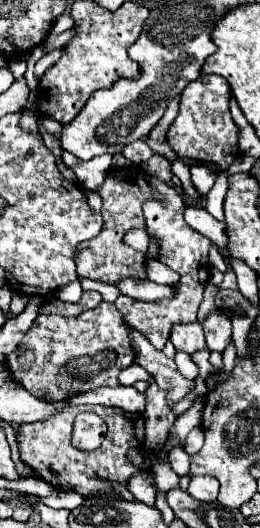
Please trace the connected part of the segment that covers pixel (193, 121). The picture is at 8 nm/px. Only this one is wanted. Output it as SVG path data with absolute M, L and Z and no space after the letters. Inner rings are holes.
M200 76L190 82L182 92L180 112L168 130L168 144L178 158L188 166L208 166L212 172L228 170L240 158L238 126L234 124L228 108L230 86L220 76Z

